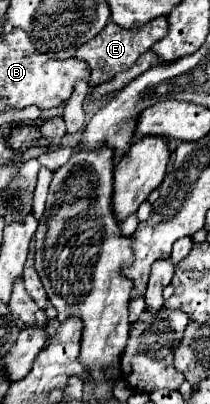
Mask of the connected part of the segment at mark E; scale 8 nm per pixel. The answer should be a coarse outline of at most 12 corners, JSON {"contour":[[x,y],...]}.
{"contour":[[166,17],[140,29],[110,21],[76,57],[90,85],[130,69],[166,35]]}

